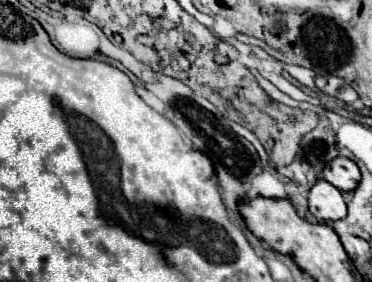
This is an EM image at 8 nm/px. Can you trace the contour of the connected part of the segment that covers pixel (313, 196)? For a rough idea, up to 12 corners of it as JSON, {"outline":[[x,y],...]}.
{"outline":[[320,178],[308,192],[310,212],[322,220],[346,216],[342,192]]}

